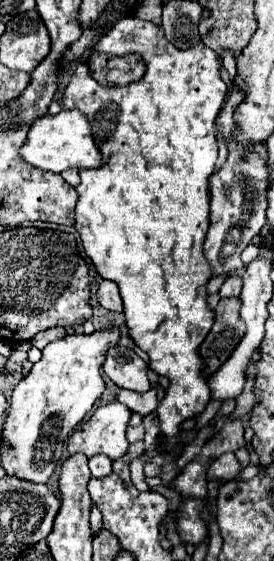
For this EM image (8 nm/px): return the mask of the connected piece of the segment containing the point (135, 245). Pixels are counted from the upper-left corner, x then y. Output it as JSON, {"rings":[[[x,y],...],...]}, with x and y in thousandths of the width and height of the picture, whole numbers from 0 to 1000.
{"rings":[[[445,29],[423,46],[401,50],[401,57],[387,57],[365,75],[343,82],[358,93],[387,93],[387,96],[431,96],[431,100],[460,100],[474,93],[489,96],[511,96],[526,103],[526,111],[540,114],[540,125],[526,132],[526,139],[511,146],[489,146],[489,150],[467,150],[467,153],[445,153],[445,157],[380,157],[365,153],[321,128],[321,114],[299,111],[277,118],[255,146],[230,168],[234,193],[241,194],[285,194],[336,221],[336,239],[343,239],[343,250],[372,271],[372,278],[387,278],[387,292],[372,292],[365,299],[343,299],[343,303],[292,303],[292,317],[299,324],[277,332],[292,353],[285,353],[285,364],[277,364],[277,414],[292,417],[292,428],[299,428],[299,439],[307,439],[307,449],[314,456],[336,463],[358,492],[372,499],[409,499],[431,506],[431,517],[438,517],[438,528],[445,528],[445,538],[453,538],[453,563],[460,563],[460,581],[467,581],[467,599],[482,602],[482,610],[518,620],[533,631],[540,631],[540,652],[547,660],[562,660],[577,670],[599,670],[620,677],[613,692],[606,692],[606,702],[599,702],[599,713],[584,713],[584,724],[577,724],[577,749],[584,749],[584,774],[613,784],[613,799],[606,806],[635,806],[650,802],[650,777],[657,777],[657,756],[737,738],[745,727],[759,724],[774,702],[766,702],[766,692],[759,692],[759,674],[745,674],[745,649],[730,642],[730,631],[723,631],[723,620],[730,613],[745,610],[745,602],[759,599],[774,578],[781,578],[781,553],[759,545],[759,520],[752,520],[752,506],[759,499],[774,496],[774,478],[759,478],[759,463],[745,456],[745,446],[737,446],[737,435],[745,435],[745,421],[759,414],[759,381],[766,381],[766,346],[759,346],[759,317],[766,310],[781,307],[781,292],[788,292],[788,282],[796,282],[796,257],[788,257],[788,235],[781,235],[781,210],[796,203],[796,196],[810,193],[818,185],[818,168],[825,168],[825,150],[818,143],[803,139],[803,128],[796,128],[796,100],[781,89],[766,89],[752,78],[730,75],[686,87],[653,87],[620,78],[606,68],[599,68],[599,57],[591,50],[562,46],[555,39],[526,39],[496,29]]]}

